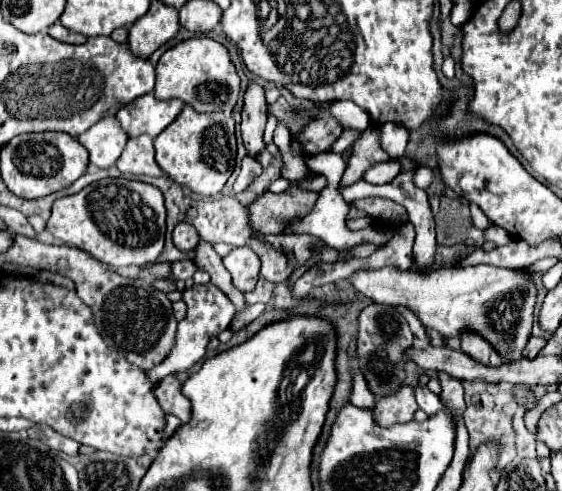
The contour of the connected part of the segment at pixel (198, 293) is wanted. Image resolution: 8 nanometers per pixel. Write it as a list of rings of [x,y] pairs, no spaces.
[[[205,283],[205,285],[193,285],[189,289],[183,291],[183,301],[187,305],[187,315],[183,321],[179,321],[177,327],[177,337],[175,337],[175,345],[169,351],[169,355],[165,357],[165,361],[149,371],[145,371],[145,377],[151,383],[159,383],[163,381],[167,375],[175,375],[175,373],[183,373],[189,371],[197,361],[203,361],[207,345],[211,341],[211,337],[217,337],[221,331],[229,329],[233,317],[235,317],[235,307],[229,301],[229,297],[213,283]]]

